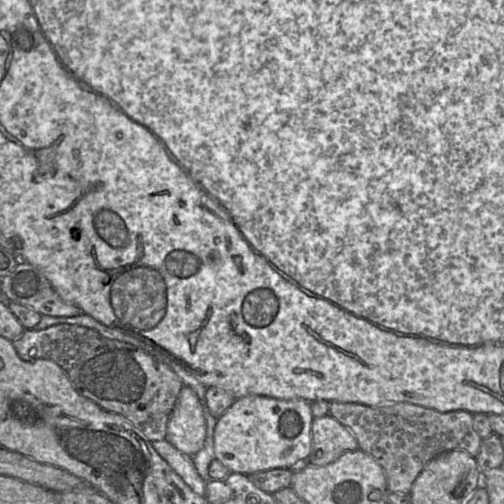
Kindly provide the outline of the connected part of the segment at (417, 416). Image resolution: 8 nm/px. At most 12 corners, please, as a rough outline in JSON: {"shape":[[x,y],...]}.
{"shape":[[330,402],[329,414],[409,495],[432,458],[476,457],[467,411]]}

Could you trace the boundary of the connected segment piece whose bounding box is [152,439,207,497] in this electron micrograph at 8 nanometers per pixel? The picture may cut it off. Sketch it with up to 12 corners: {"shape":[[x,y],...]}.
{"shape":[[166,439],[153,441],[156,452],[199,496],[206,482],[192,456]]}

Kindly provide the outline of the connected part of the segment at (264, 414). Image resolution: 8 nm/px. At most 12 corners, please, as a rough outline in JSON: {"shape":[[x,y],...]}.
{"shape":[[247,395],[214,429],[231,473],[308,464],[310,403]]}

